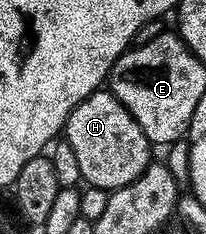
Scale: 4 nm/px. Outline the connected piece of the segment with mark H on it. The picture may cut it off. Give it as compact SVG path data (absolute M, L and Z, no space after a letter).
M108 89L91 92L71 112L65 123L63 139L71 145L71 149L75 149L82 180L90 187L98 187L107 192L131 185L131 181L140 177L151 162L149 139L143 129L139 129L135 117L127 113L124 105Z

